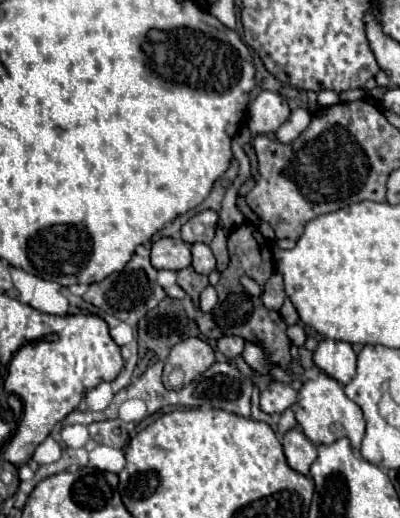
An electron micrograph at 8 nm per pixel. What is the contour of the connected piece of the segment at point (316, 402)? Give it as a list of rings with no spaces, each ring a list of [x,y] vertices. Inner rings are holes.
[[[319,372],[315,380],[305,380],[301,390],[299,390],[299,400],[293,406],[295,418],[303,430],[303,434],[313,442],[313,444],[329,444],[337,438],[347,436],[351,440],[353,450],[359,450],[363,434],[365,434],[365,420],[361,408],[349,400],[343,392],[343,386],[327,376],[325,372]]]

